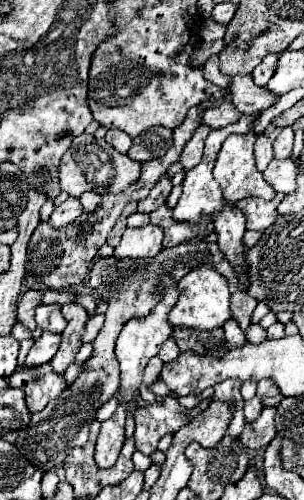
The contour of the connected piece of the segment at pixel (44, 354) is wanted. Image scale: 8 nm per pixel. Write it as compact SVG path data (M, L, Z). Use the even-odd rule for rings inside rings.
M44 332L40 338L34 340L34 346L30 348L28 356L26 356L26 366L40 366L50 362L50 358L56 354L58 346L60 346L62 336L56 332Z

